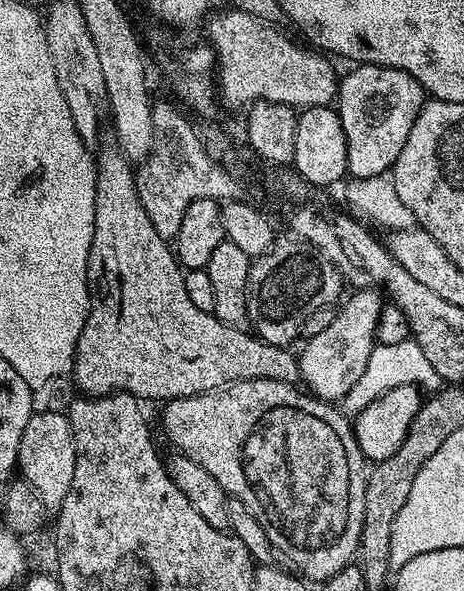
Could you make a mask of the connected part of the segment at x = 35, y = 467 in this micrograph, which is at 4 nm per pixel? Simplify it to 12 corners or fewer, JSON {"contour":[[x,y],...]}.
{"contour":[[35,410],[17,470],[57,513],[76,473],[70,420]]}

